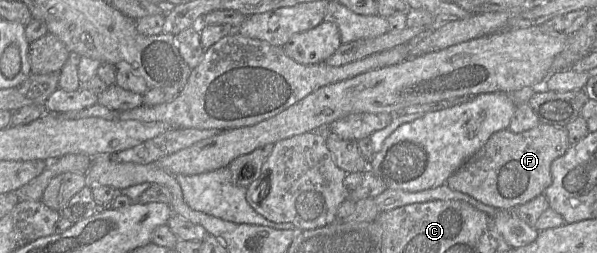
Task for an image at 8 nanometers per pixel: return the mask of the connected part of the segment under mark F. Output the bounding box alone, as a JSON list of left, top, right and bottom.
[446,122,569,210]

